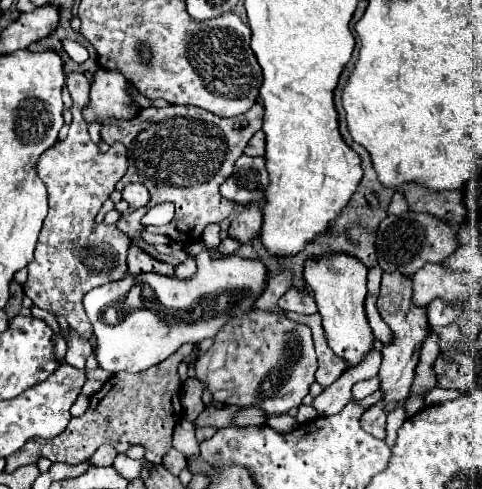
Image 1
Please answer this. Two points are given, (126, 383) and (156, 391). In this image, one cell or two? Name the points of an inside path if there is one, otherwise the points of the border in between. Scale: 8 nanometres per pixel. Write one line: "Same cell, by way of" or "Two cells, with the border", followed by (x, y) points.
Same cell, by way of (142, 385)

